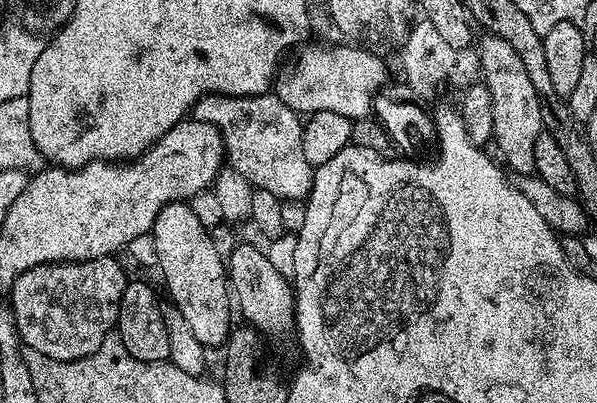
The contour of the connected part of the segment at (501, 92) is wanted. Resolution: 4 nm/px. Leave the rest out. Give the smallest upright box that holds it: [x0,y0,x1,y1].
[477,34,544,175]

